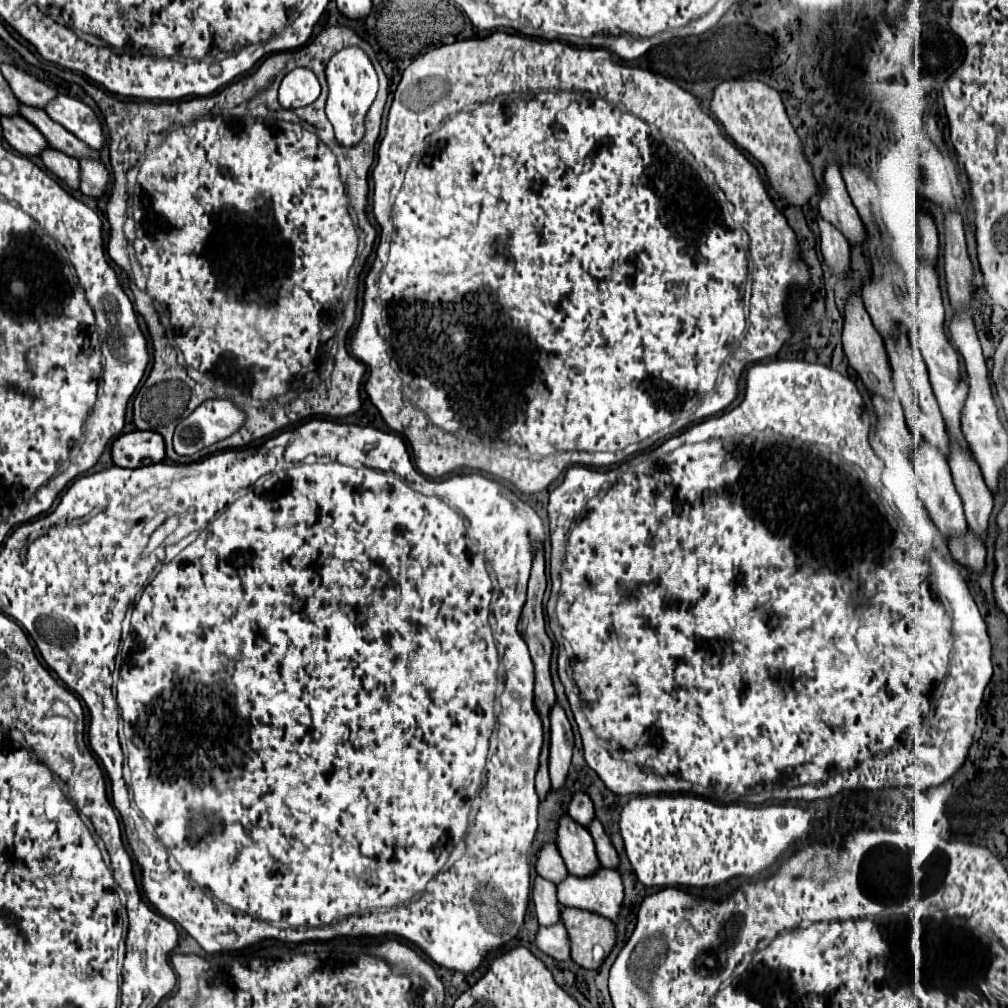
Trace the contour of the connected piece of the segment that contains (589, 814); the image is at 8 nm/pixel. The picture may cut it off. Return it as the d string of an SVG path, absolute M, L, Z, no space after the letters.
M582 792L574 794L574 798L572 798L572 802L570 802L570 808L568 808L568 814L570 814L570 818L572 818L574 822L578 822L580 826L588 828L588 826L590 826L590 820L594 820L592 800L590 800L586 794L582 794Z

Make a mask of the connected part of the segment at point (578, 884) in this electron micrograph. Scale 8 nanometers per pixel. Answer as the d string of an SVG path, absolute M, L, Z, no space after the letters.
M600 868L588 878L568 876L558 884L558 900L566 908L586 910L616 922L624 902L622 878L608 868Z

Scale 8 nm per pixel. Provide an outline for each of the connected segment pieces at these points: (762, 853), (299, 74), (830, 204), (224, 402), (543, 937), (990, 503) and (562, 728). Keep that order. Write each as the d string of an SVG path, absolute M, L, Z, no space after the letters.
M694 794L674 796L636 796L620 814L620 832L624 838L630 864L644 886L718 886L734 876L752 878L772 866L788 846L812 830L812 820L822 818L798 806L742 806L742 804L712 804Z
M298 68L284 76L278 90L278 102L282 108L294 110L294 108L314 102L318 94L320 94L320 84L316 76L310 70Z
M828 164L824 170L824 182L826 182L826 192L820 198L820 214L836 226L848 244L862 244L866 240L866 230L864 224L846 192L842 174L836 164Z
M214 398L214 400L206 400L202 402L202 406L198 406L190 416L182 418L176 426L176 432L174 432L174 450L180 454L180 456L192 456L228 436L232 436L234 432L238 432L246 422L246 414L244 410L240 410L232 400L228 398Z
M564 924L540 928L536 936L536 944L542 952L546 952L556 960L570 960L570 940Z
M950 444L950 470L954 484L958 488L958 494L964 502L964 512L966 512L966 522L970 532L980 538L982 542L986 540L986 530L988 530L988 520L994 508L994 498L984 484L980 466L970 460L962 450L958 450L954 444Z
M556 704L550 712L550 778L554 792L560 790L566 782L568 770L572 766L572 748L574 748L572 726L562 706Z

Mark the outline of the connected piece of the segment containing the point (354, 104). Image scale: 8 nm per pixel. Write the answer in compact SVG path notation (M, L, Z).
M356 46L344 48L330 58L325 69L330 94L326 101L325 112L334 126L336 140L342 146L356 146L364 138L364 118L368 108L372 106L378 92L378 76L370 62L370 58Z

